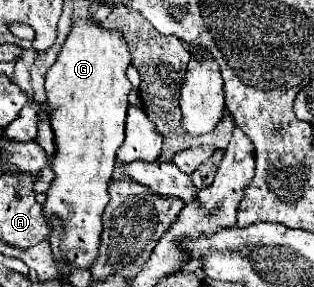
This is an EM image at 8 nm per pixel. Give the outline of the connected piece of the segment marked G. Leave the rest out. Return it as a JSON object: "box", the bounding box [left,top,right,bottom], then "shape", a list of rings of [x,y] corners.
{"box":[44,21,130,269],"shape":[[[76,21],[70,29],[70,35],[56,59],[56,63],[46,73],[46,95],[48,95],[48,117],[54,131],[54,157],[52,171],[54,181],[46,191],[44,201],[44,217],[52,231],[48,233],[48,243],[52,245],[56,261],[64,261],[78,269],[90,269],[100,245],[102,233],[102,213],[110,201],[108,183],[116,165],[116,151],[124,141],[124,123],[128,109],[128,93],[130,83],[124,75],[130,65],[128,47],[124,47],[124,39],[116,31],[108,31],[92,21]]]}

